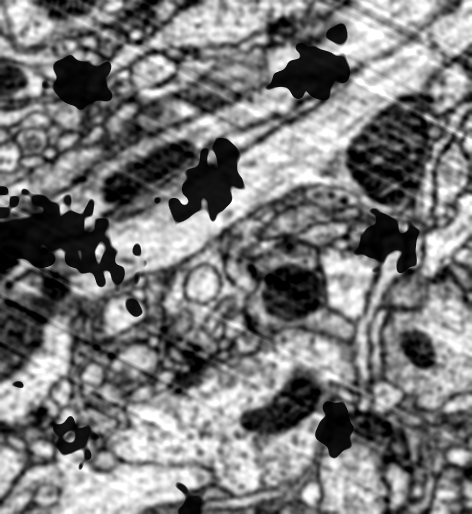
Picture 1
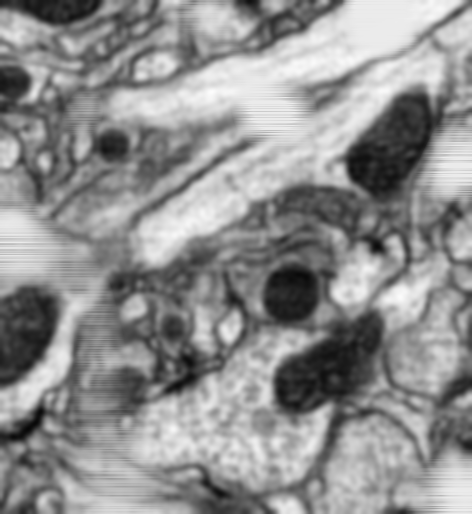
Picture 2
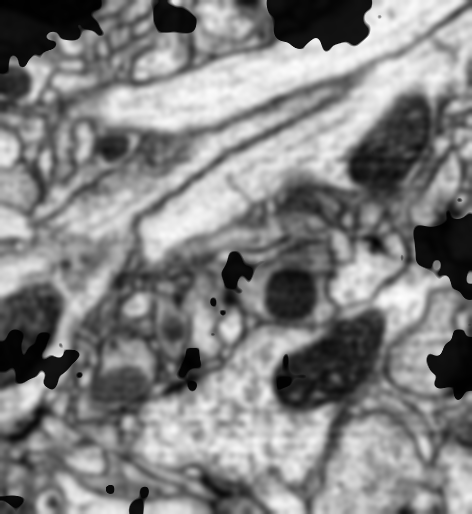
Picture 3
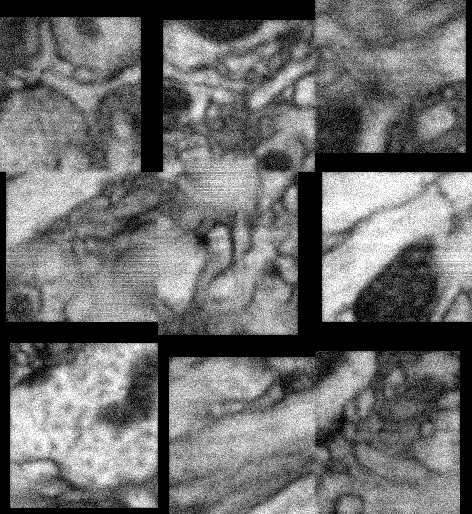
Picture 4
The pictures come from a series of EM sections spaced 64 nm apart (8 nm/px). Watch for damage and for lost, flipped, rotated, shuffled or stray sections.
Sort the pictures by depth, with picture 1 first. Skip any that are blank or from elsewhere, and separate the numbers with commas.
1, 4, 2, 3

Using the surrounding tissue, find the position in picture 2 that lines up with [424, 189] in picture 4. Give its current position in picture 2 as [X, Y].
[417, 39]

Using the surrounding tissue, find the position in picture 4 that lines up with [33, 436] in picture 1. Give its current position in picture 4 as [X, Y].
[335, 443]

